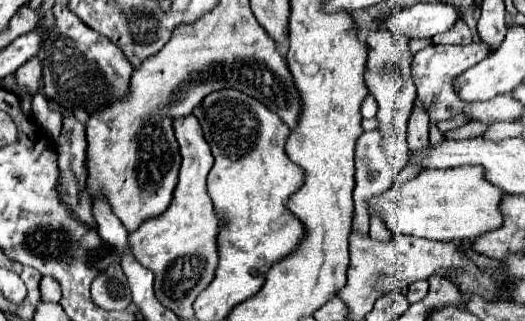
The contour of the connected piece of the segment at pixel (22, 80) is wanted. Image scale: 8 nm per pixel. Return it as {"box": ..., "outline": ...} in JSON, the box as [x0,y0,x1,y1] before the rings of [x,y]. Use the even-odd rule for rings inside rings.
{"box":[16,59,42,95],"outline":[[[30,59],[30,63],[24,63],[16,71],[16,95],[20,93],[30,93],[36,95],[40,89],[40,79],[42,79],[42,63],[38,59]]]}

